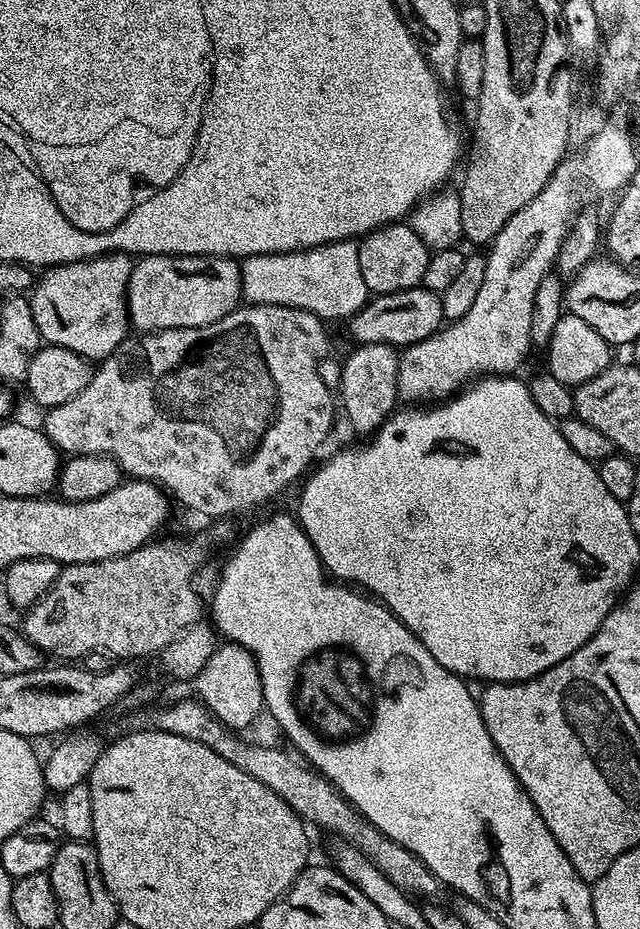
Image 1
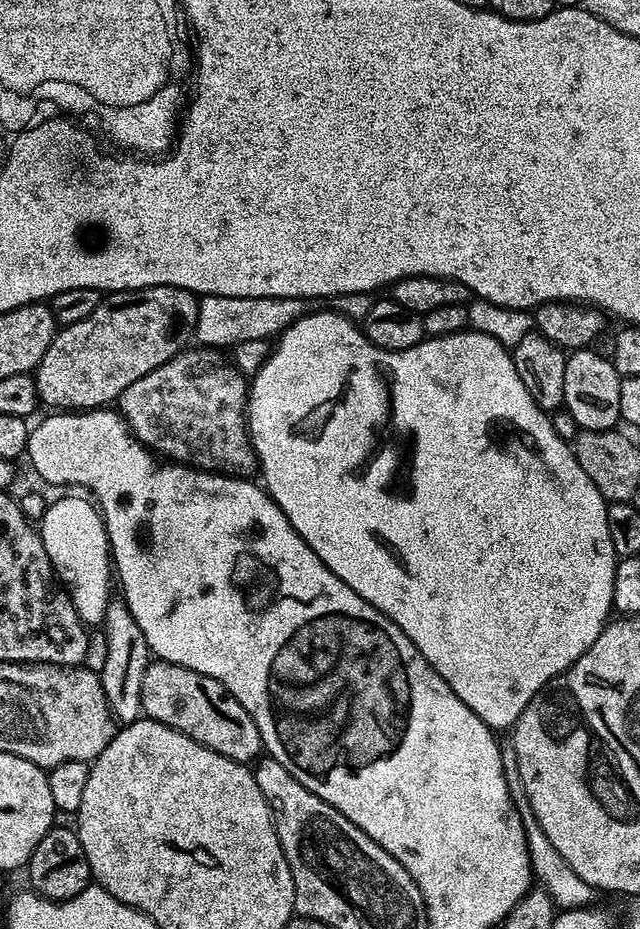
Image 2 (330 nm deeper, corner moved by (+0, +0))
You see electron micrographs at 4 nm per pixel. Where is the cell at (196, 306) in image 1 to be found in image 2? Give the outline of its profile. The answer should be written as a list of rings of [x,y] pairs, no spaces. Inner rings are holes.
[[[154,286],[153,288],[139,288],[133,292],[113,292],[105,295],[101,299],[98,307],[94,310],[94,314],[90,314],[90,318],[82,318],[82,322],[63,325],[50,342],[46,354],[42,354],[40,364],[34,370],[36,389],[40,395],[41,405],[47,406],[49,404],[52,407],[49,409],[52,410],[91,410],[94,408],[103,408],[111,405],[113,402],[119,401],[120,396],[126,390],[126,386],[130,386],[130,382],[138,382],[138,378],[150,374],[150,370],[167,364],[172,357],[178,355],[179,352],[185,351],[186,345],[193,339],[197,316],[197,297],[193,293],[182,290],[181,288],[175,288],[174,286]]]

